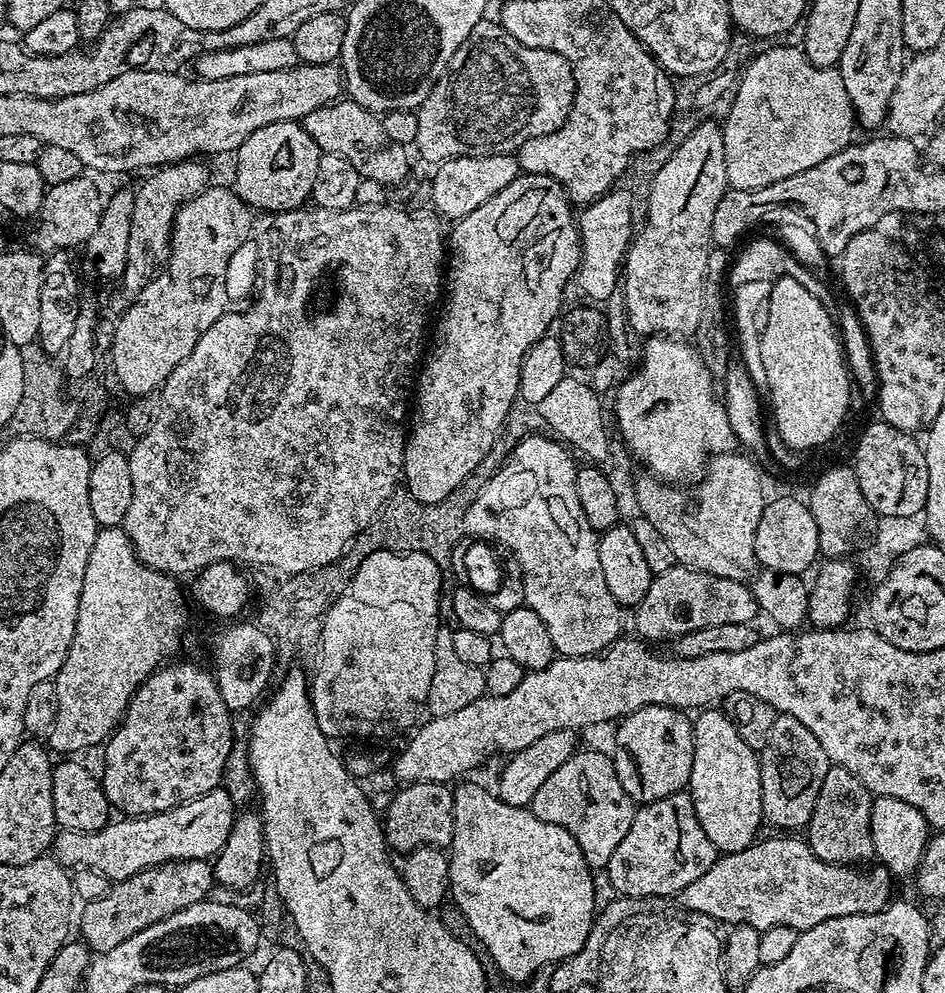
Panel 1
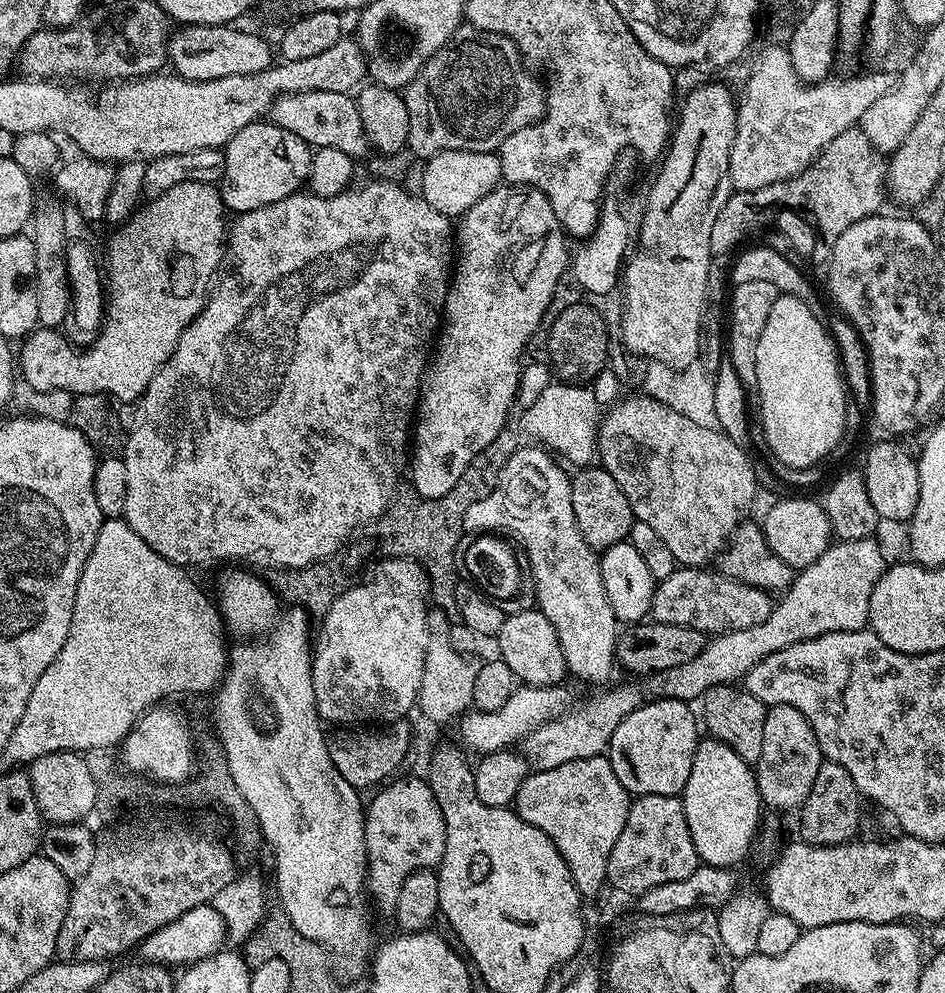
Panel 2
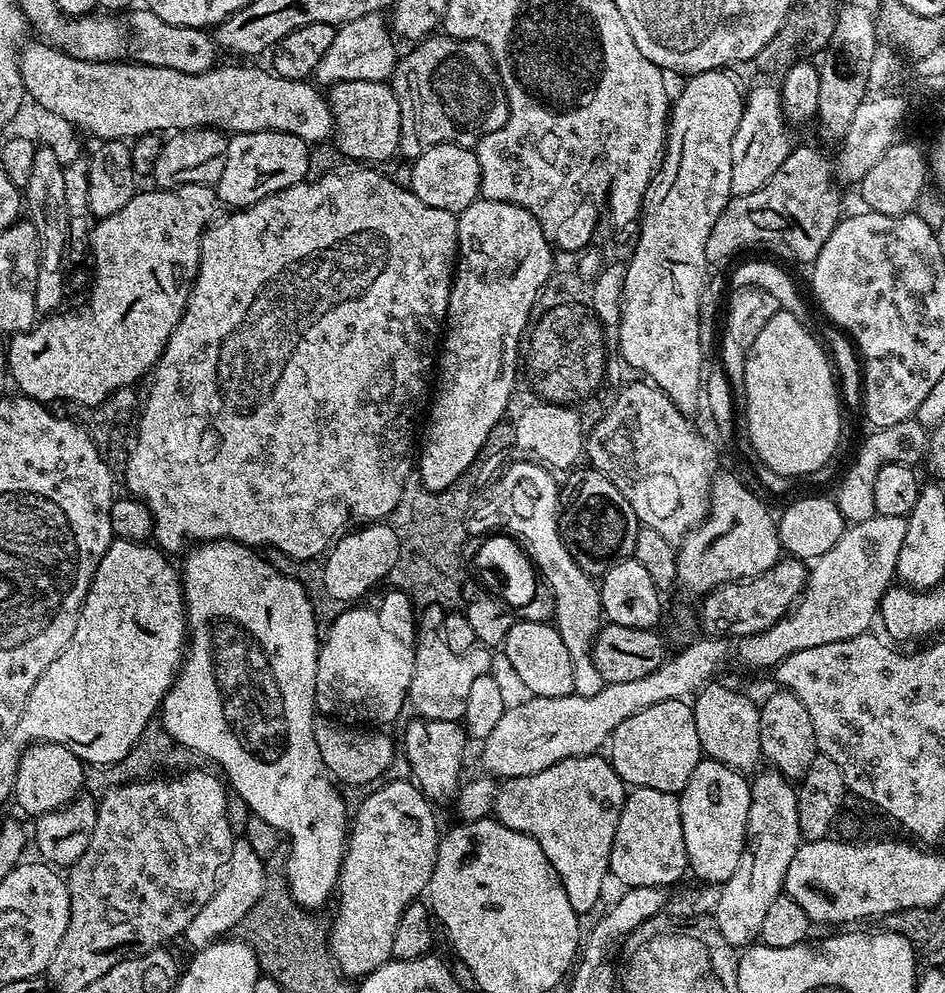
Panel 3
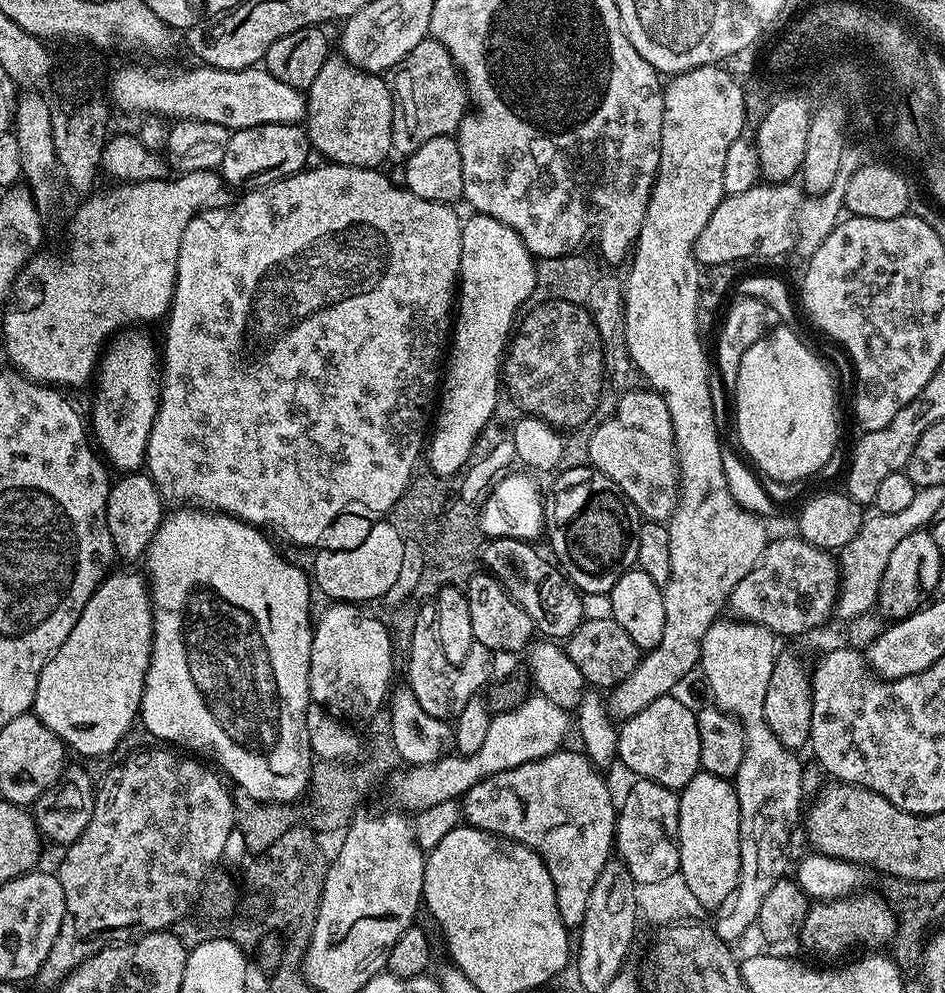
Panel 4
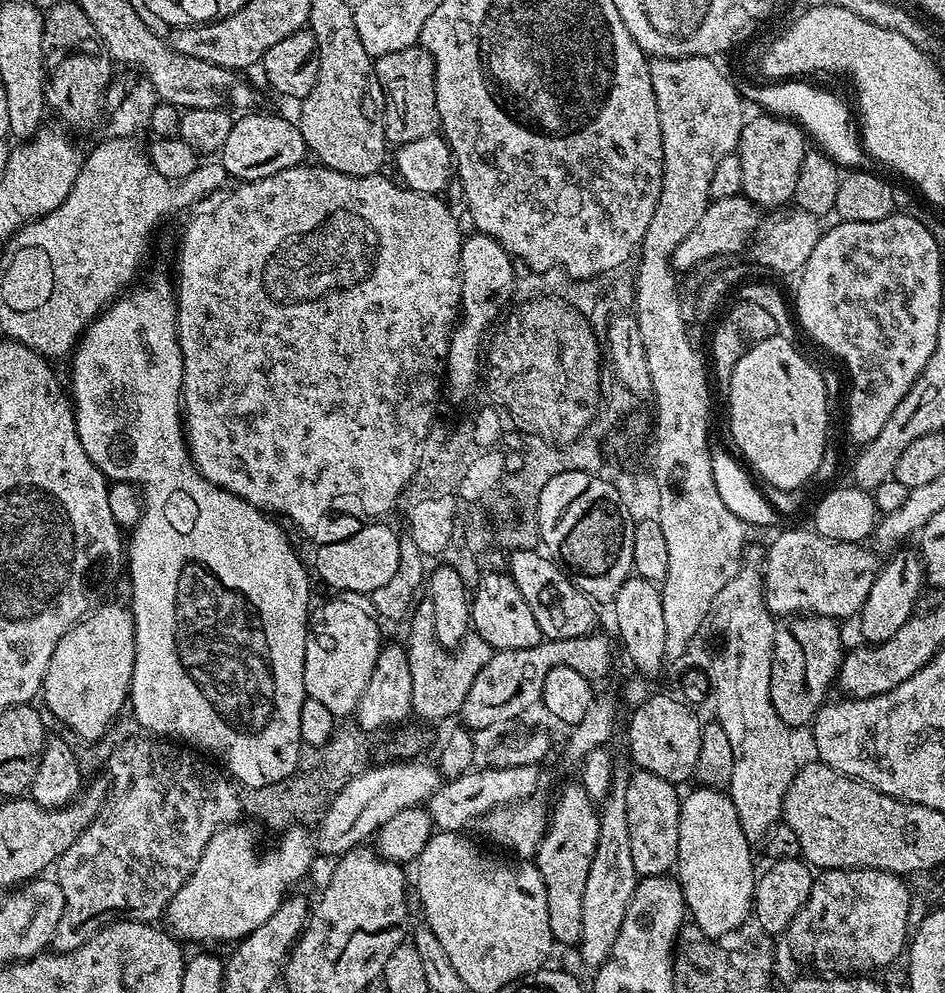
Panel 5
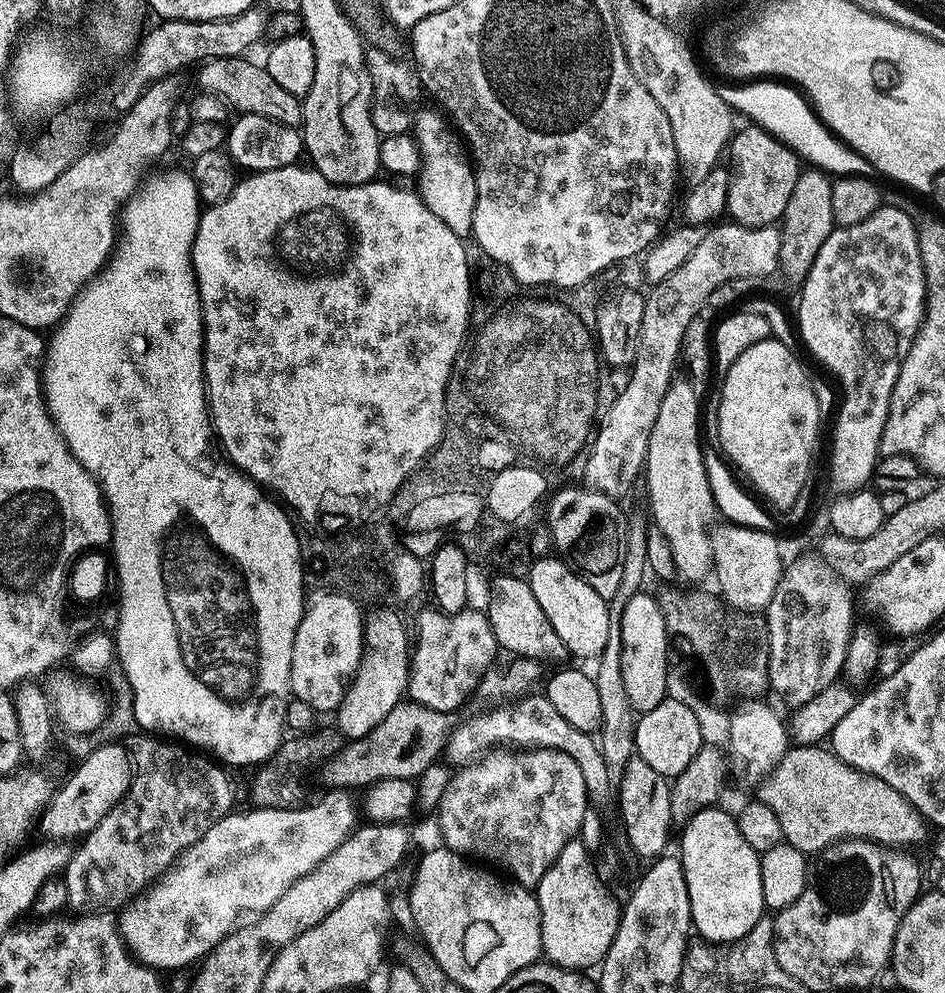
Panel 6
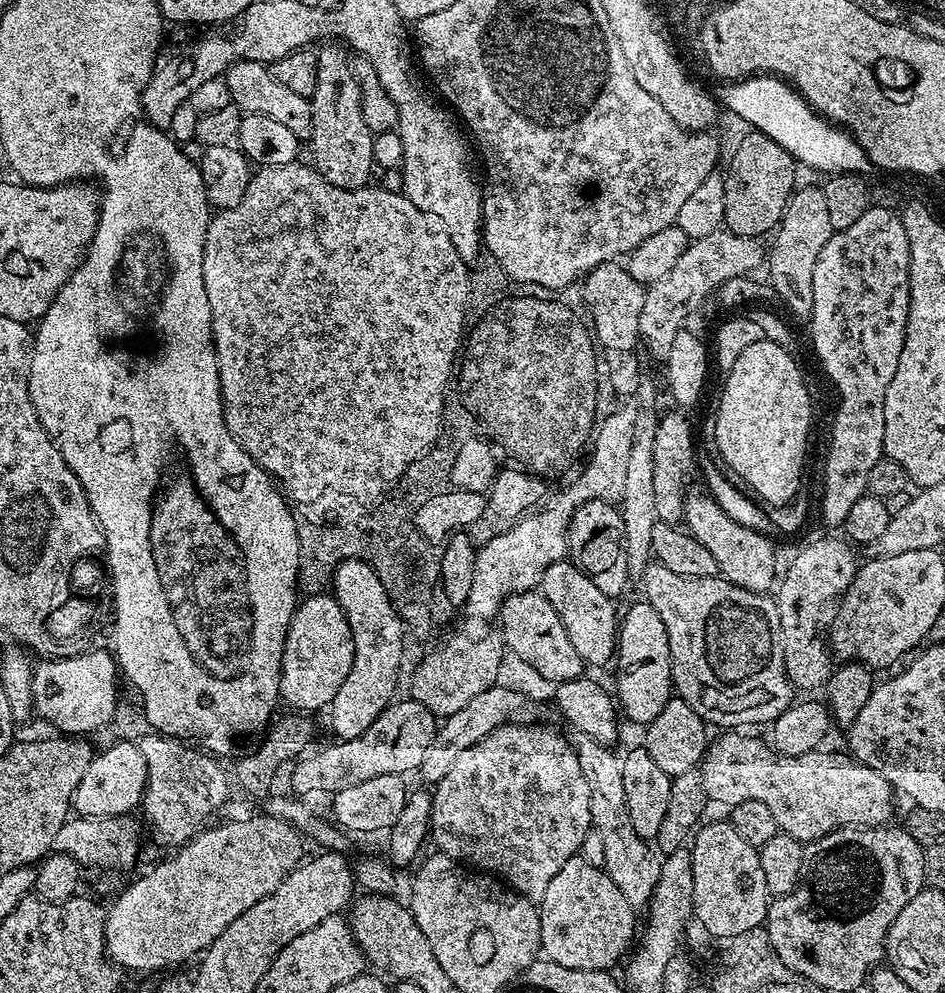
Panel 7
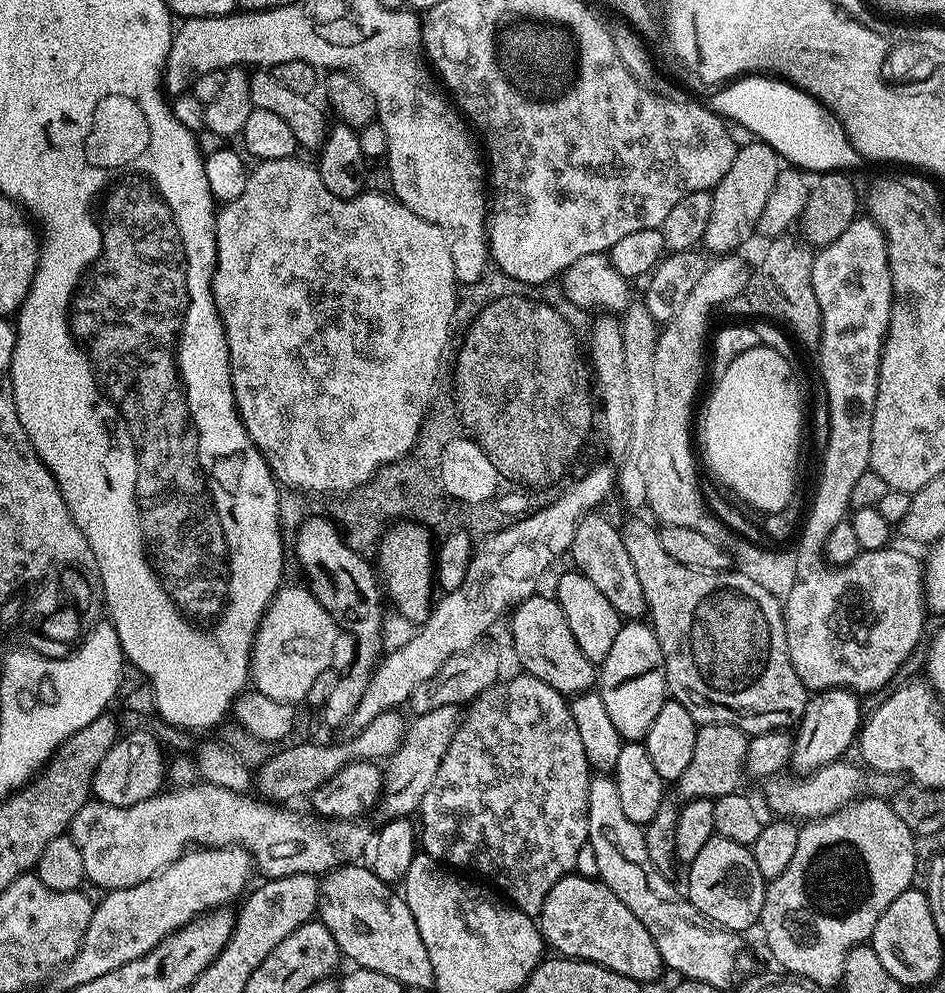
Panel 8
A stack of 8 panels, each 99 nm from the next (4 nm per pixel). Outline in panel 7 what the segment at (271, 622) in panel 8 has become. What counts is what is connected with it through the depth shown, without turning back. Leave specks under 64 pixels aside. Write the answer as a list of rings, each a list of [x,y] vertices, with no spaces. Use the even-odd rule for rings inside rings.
[[[335,595],[307,597],[292,613],[284,639],[280,662],[280,700],[288,703],[289,709],[301,713],[316,714],[319,708],[320,711],[327,709],[334,694],[338,694],[338,686],[342,686],[346,674],[350,674],[353,658],[352,631]]]

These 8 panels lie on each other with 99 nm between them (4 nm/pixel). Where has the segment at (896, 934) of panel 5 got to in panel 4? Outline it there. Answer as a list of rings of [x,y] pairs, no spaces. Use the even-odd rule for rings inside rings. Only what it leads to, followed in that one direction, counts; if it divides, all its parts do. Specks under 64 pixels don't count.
[[[868,890],[863,894],[853,894],[837,900],[822,900],[813,903],[800,927],[798,943],[806,951],[813,952],[816,956],[840,956],[843,952],[850,951],[851,948],[864,948],[860,950],[883,949],[880,947],[883,944],[885,947],[896,933],[896,913],[893,912],[893,905],[883,895],[881,896],[875,896],[872,890]]]

